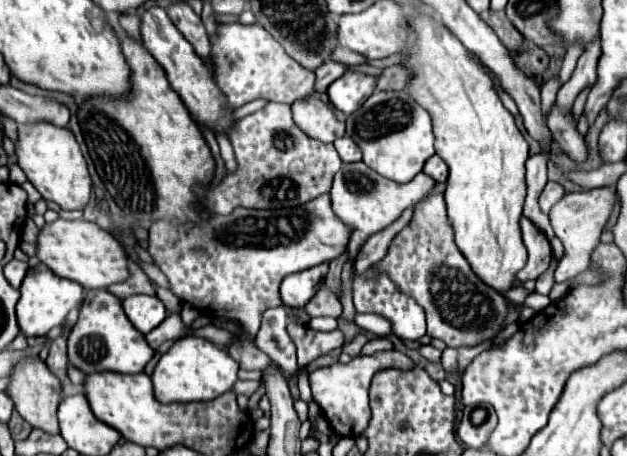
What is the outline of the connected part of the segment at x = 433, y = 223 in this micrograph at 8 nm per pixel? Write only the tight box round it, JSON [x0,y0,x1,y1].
[374,195,508,347]

